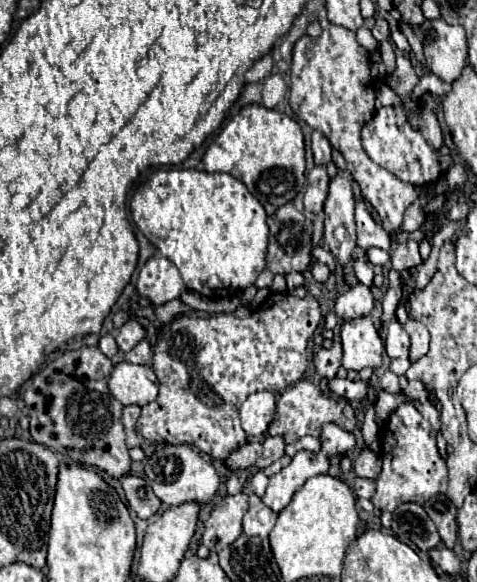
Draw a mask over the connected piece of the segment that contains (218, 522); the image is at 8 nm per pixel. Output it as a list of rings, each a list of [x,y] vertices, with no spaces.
[[[226,495],[216,505],[210,519],[206,521],[206,529],[202,535],[202,543],[210,551],[222,551],[230,543],[234,543],[242,535],[242,517],[248,511],[248,495]]]

